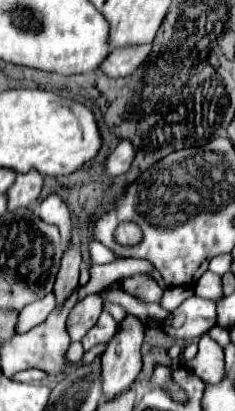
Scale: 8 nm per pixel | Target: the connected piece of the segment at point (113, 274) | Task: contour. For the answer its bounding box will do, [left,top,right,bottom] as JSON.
[78,259,153,301]

